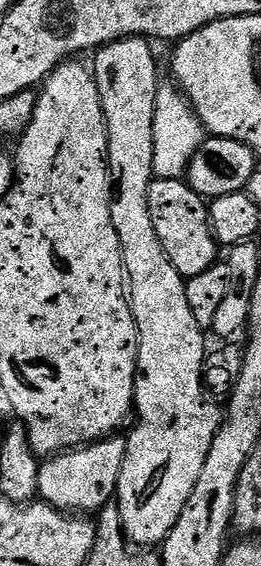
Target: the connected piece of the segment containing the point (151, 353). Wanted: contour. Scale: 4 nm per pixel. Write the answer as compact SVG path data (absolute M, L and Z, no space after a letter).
M120 38L118 42L100 47L95 54L97 59L91 62L107 124L109 179L113 185L111 224L115 224L115 232L119 232L129 307L137 325L137 375L133 393L137 427L127 434L127 456L123 456L115 499L125 537L137 548L153 548L156 542L157 545L164 543L175 528L183 508L187 508L187 500L191 500L191 492L195 492L195 484L199 484L199 476L203 476L207 452L211 452L211 444L223 421L222 411L217 411L218 403L205 389L206 331L195 324L195 316L187 304L186 279L175 272L175 264L167 260L167 252L163 252L163 244L159 244L159 235L155 233L155 223L151 220L151 208L147 204L147 192L155 180L155 100L159 89L157 58L149 46L152 45L147 38Z

